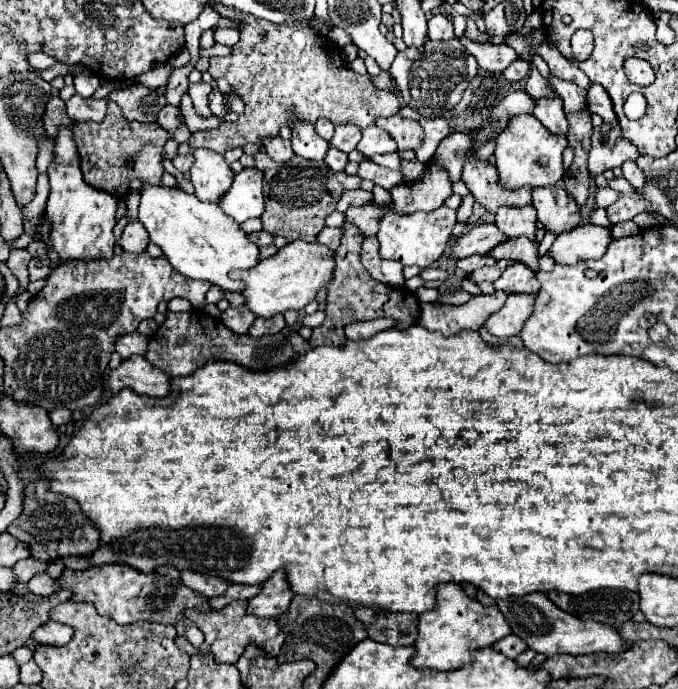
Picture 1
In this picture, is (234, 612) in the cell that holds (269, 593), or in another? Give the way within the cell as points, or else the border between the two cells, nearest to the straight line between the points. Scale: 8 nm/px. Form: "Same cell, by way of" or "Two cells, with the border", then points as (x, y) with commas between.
Two cells, with the border (247, 601), (246, 612), (248, 614), (251, 614), (252, 616), (257, 616), (258, 618), (276, 619)

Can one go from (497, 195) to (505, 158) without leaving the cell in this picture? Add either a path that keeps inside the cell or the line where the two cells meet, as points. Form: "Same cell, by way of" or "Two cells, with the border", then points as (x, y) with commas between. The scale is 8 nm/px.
Two cells, with the border (495, 166), (498, 173), (498, 182), (504, 188), (506, 188), (507, 191), (518, 191), (520, 188), (526, 187), (527, 185), (533, 187)

